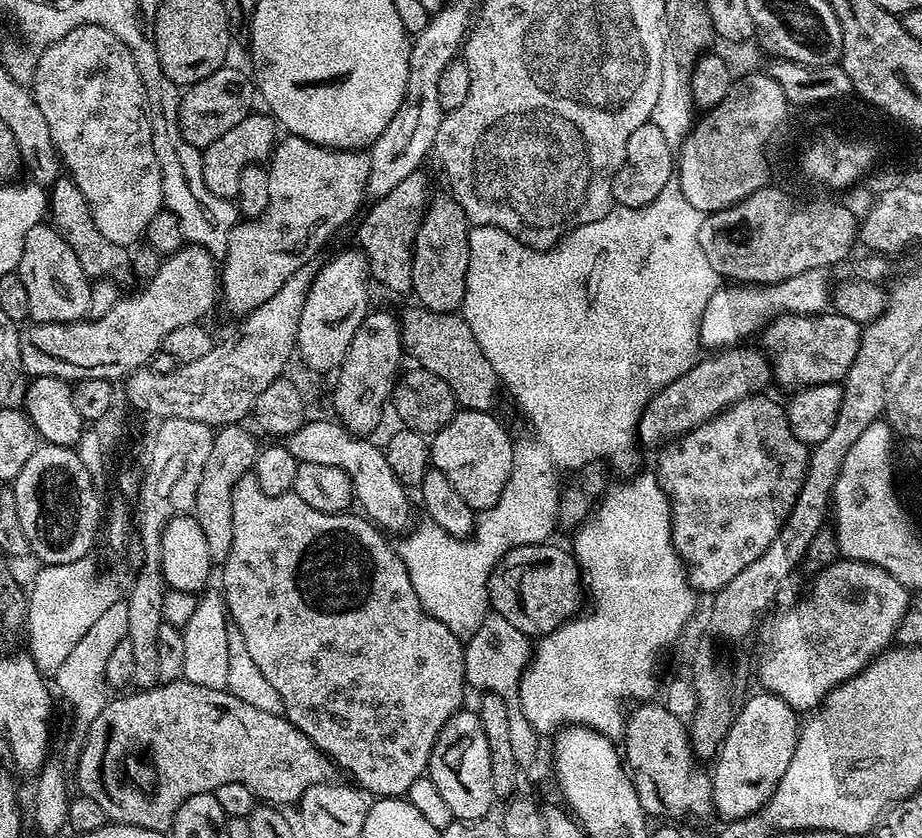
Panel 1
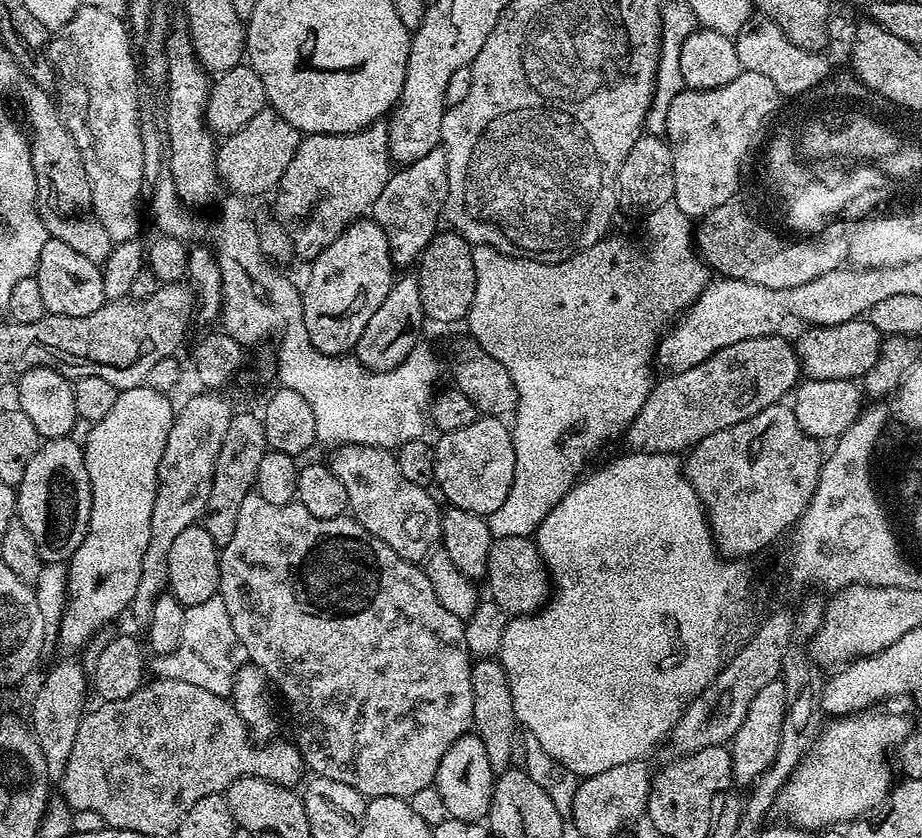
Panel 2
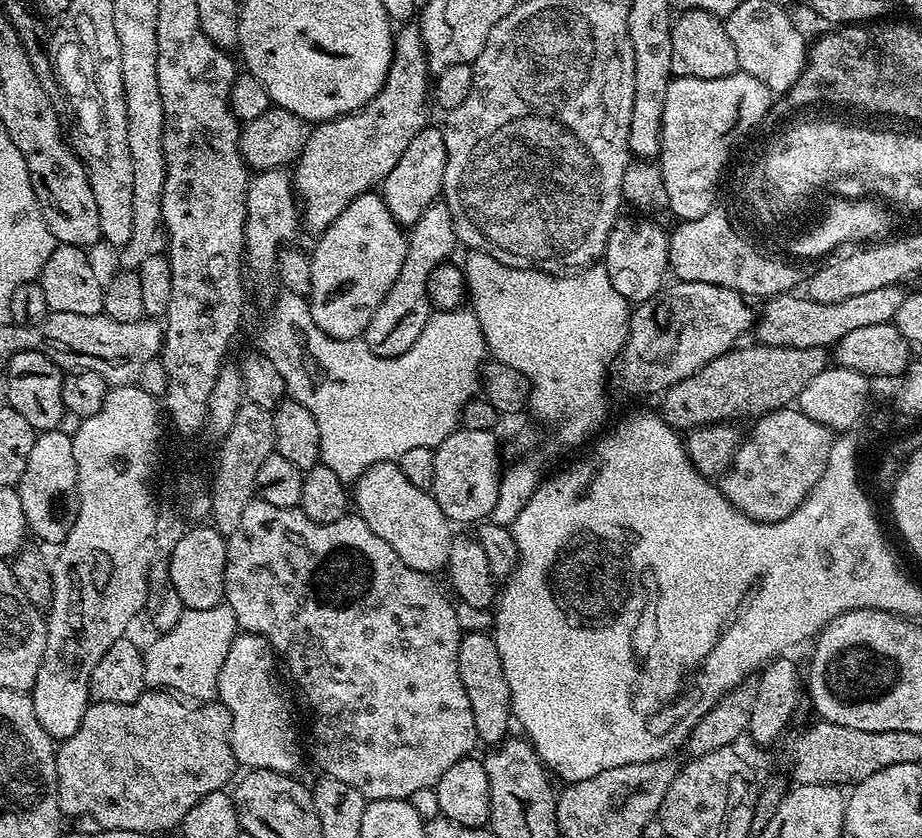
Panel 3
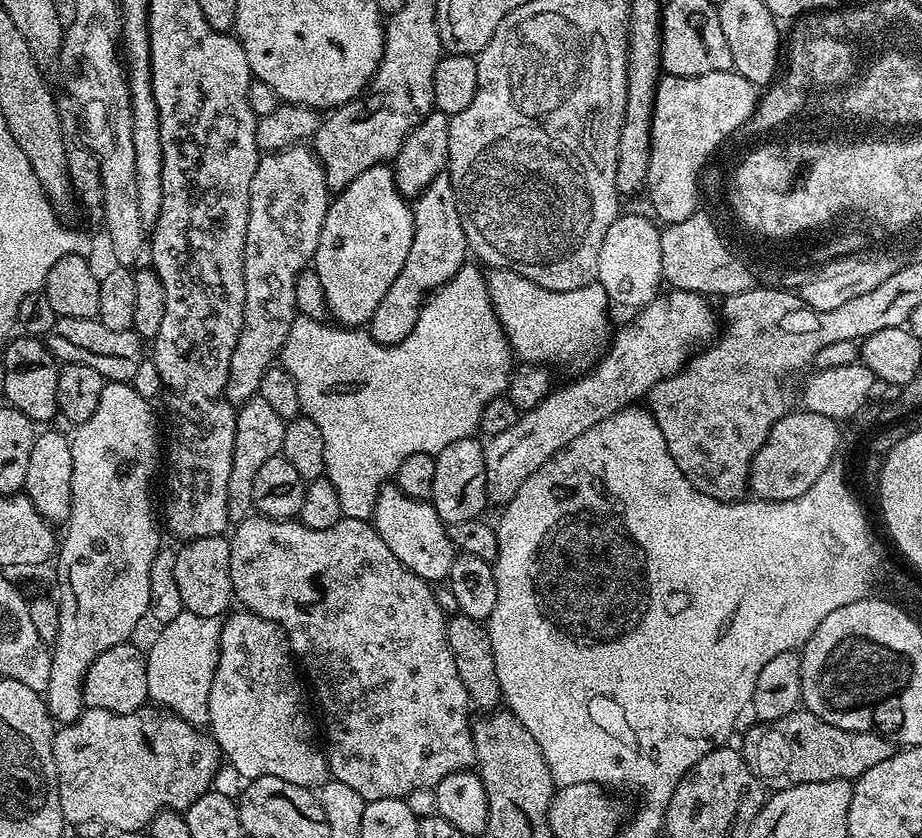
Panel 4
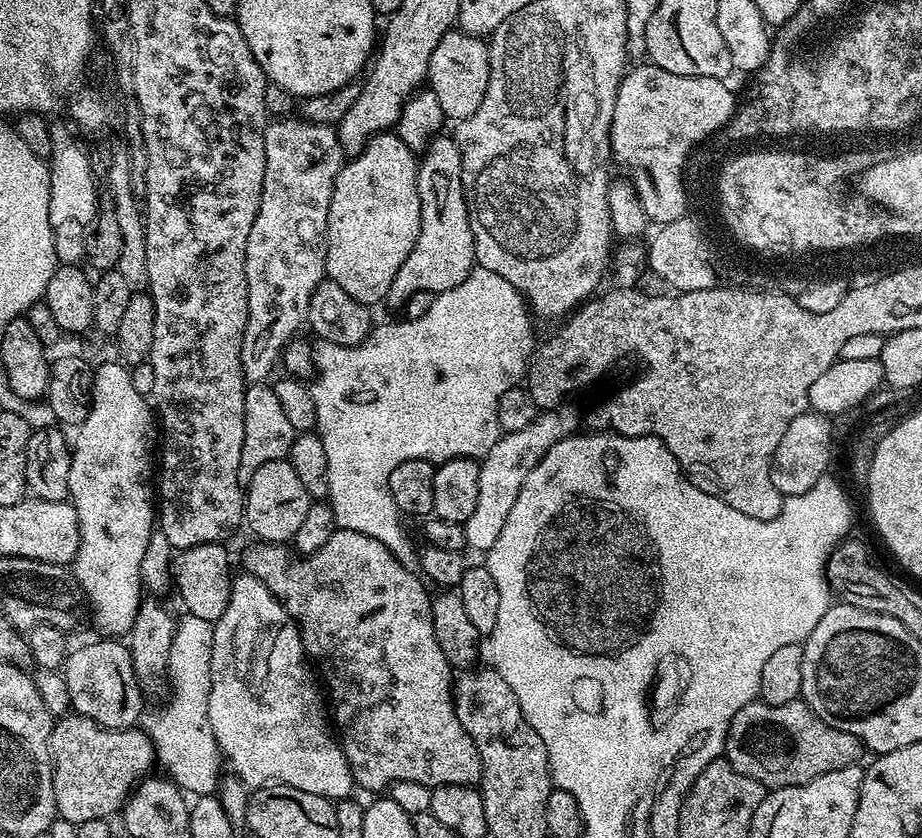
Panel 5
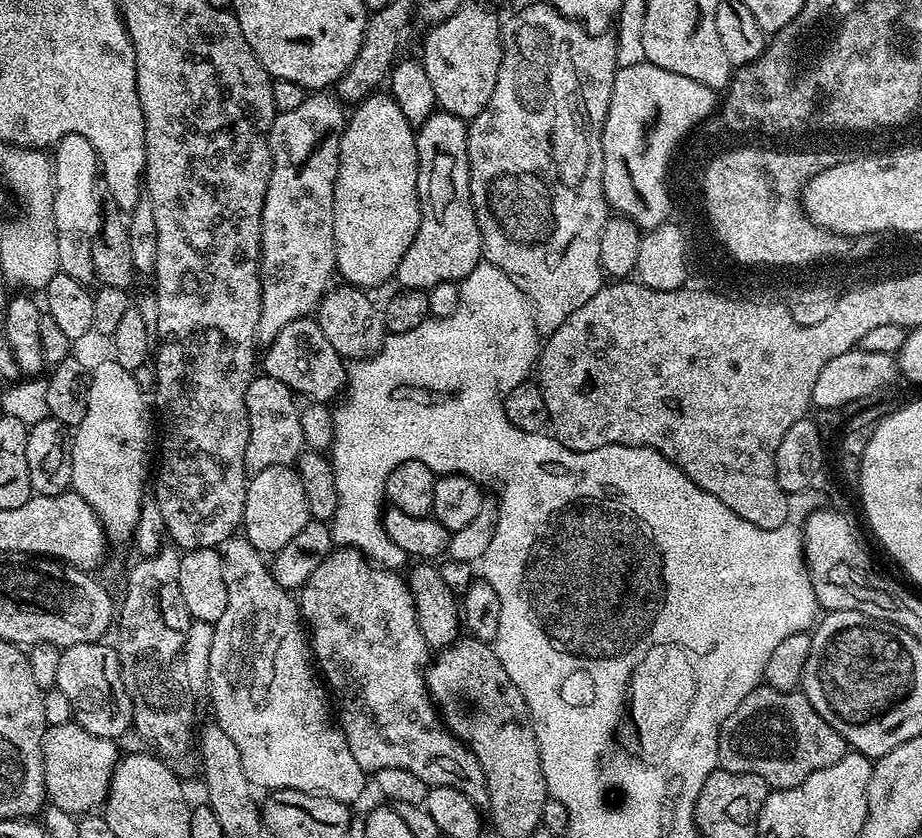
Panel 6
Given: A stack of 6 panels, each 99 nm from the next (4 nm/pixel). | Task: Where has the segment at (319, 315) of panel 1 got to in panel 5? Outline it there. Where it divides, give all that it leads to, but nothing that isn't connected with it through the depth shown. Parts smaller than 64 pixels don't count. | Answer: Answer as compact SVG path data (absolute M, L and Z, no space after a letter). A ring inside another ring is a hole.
M389 130L373 136L336 175L324 242L324 271L327 279L359 303L374 306L387 297L394 274L418 242L422 202L418 198L417 171L417 153Z

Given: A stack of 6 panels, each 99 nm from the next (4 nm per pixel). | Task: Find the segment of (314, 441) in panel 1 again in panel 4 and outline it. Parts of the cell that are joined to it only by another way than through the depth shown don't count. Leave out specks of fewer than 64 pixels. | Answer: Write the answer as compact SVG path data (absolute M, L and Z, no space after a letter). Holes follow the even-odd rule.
M395 482L385 483L376 499L371 523L382 542L390 546L394 556L412 573L431 584L447 579L453 559L458 554L448 537L444 519L429 501L410 498Z

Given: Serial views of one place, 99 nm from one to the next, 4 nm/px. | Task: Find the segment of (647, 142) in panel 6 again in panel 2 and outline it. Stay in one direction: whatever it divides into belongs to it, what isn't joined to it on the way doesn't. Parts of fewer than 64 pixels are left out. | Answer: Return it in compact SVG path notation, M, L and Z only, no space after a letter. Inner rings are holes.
M742 70L734 82L718 90L690 88L674 98L668 107L663 135L674 158L672 199L682 214L702 218L722 207L721 200L728 197L736 184L737 163L745 147L779 95L770 78Z

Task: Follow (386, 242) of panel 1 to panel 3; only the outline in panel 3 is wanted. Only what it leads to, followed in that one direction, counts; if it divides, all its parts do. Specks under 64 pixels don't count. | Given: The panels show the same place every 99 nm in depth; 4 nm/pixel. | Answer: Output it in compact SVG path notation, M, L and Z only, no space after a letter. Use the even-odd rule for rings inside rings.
M439 127L424 128L406 146L406 154L398 158L398 166L384 179L382 195L390 214L401 226L411 226L431 204L441 199L446 174L446 142Z

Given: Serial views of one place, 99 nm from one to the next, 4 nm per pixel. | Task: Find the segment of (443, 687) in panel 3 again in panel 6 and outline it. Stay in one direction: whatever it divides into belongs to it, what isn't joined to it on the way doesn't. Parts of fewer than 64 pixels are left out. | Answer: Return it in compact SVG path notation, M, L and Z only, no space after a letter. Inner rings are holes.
M340 546L324 559L322 566L318 566L318 570L314 570L298 590L300 615L310 633L315 663L334 701L338 727L350 746L350 754L354 754L354 762L358 762L366 774L391 768L410 770L410 774L422 778L422 782L431 787L450 786L454 790L462 790L462 794L466 794L477 808L487 809L486 774L468 745L448 731L430 695L426 679L430 649L418 626L412 590L407 579L400 575L399 571L372 563L355 548Z

